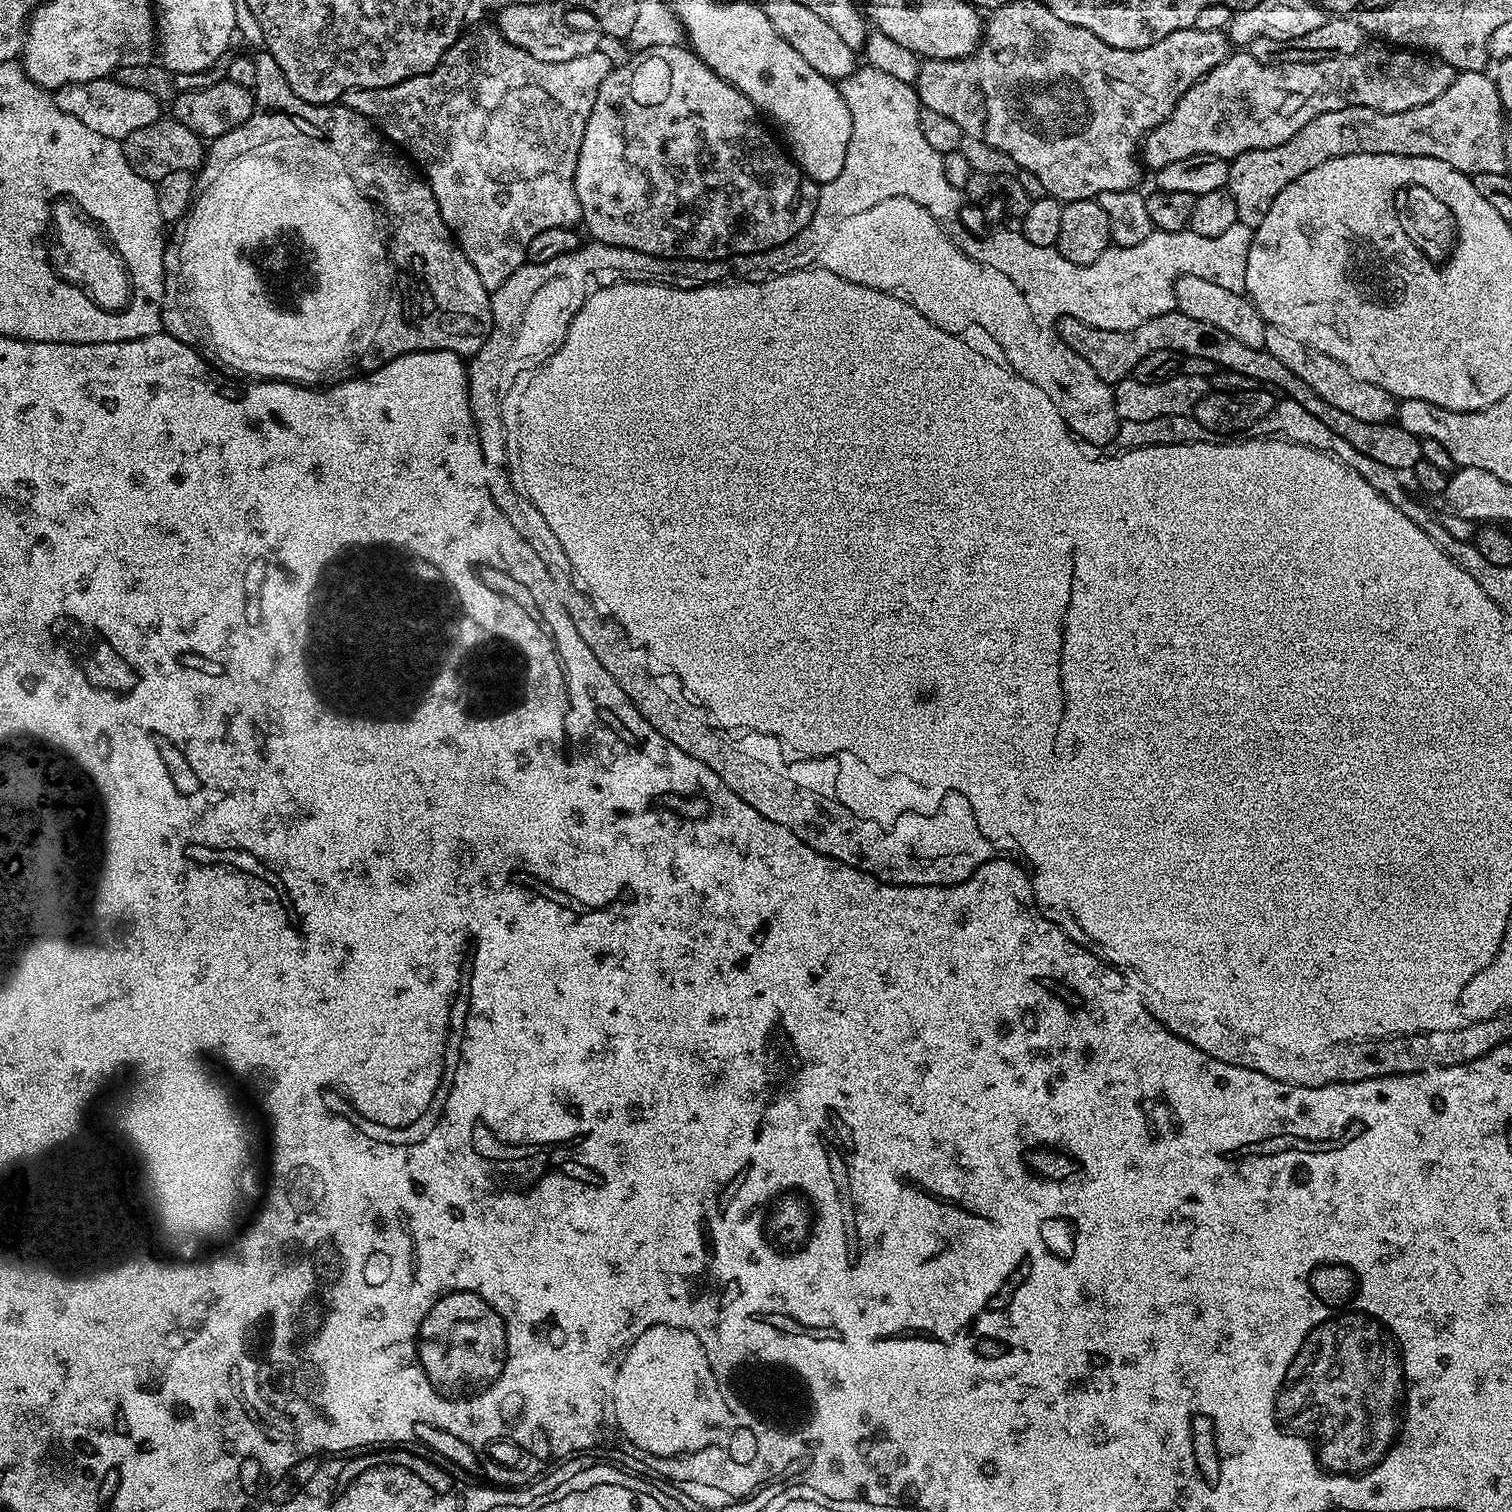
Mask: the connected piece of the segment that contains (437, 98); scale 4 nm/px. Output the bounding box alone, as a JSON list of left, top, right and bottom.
[342,24,614,293]

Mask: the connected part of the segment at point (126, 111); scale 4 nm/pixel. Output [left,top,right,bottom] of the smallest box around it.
[55,78,161,142]

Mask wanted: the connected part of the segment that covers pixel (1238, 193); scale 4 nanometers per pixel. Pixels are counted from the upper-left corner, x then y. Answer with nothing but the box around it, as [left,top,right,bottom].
[1227,71,1506,229]

